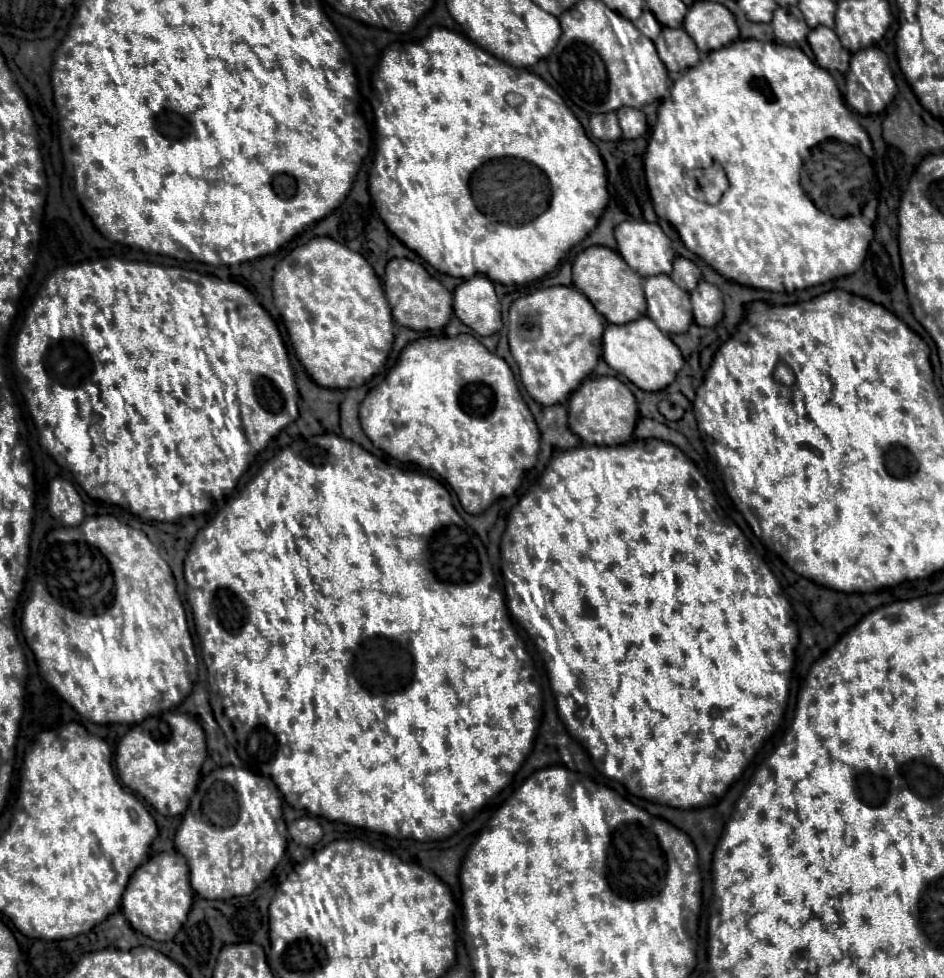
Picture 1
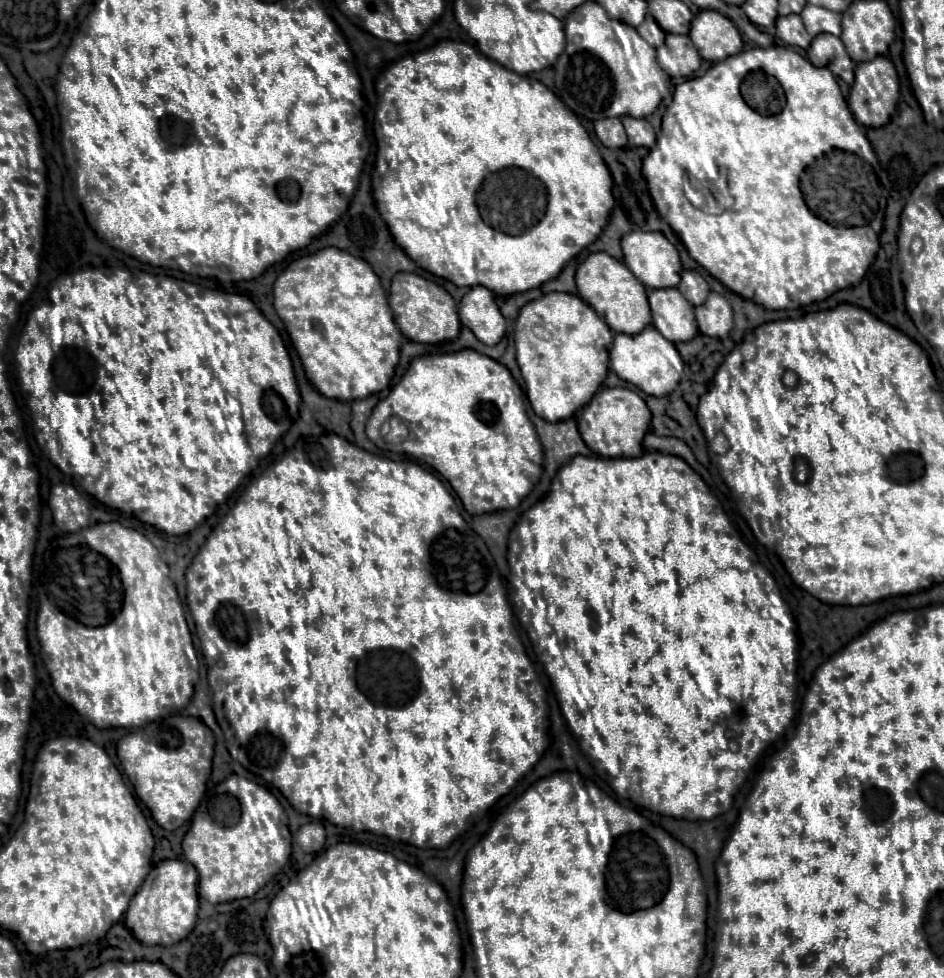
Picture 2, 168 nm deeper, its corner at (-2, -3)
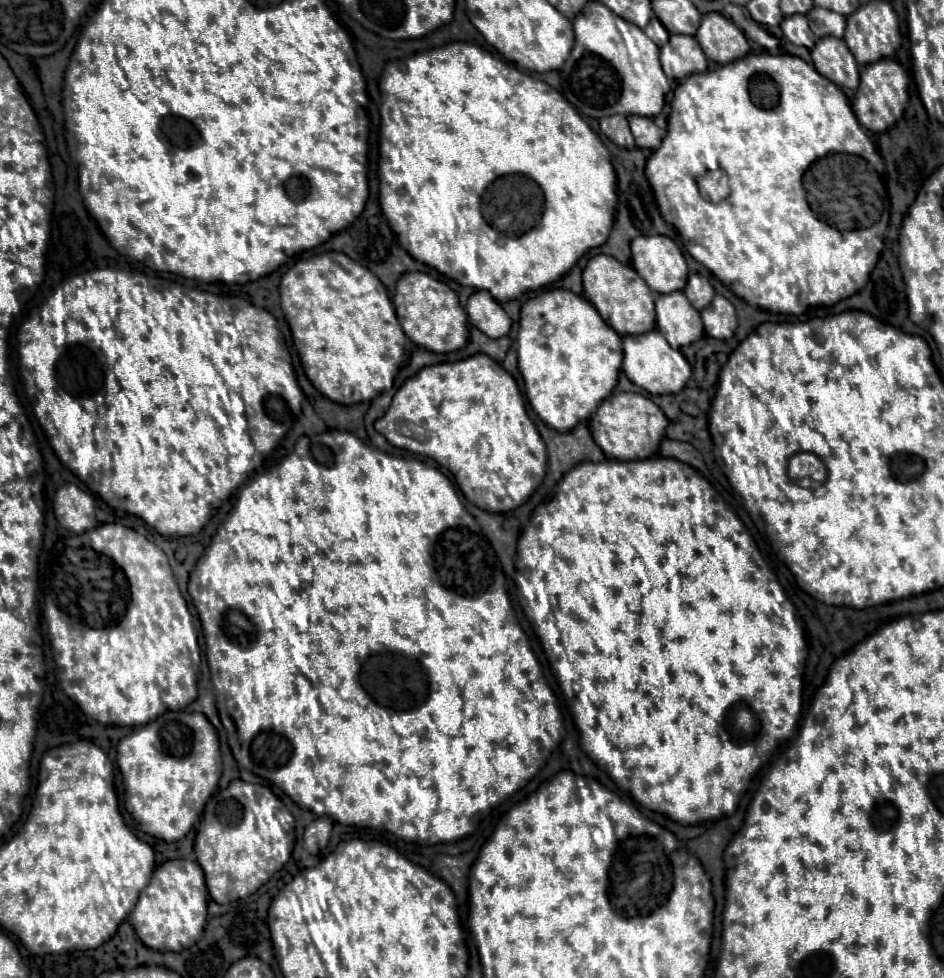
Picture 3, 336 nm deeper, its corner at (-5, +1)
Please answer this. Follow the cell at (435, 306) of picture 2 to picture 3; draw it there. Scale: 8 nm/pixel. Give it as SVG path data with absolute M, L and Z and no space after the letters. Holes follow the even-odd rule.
M407 272L397 280L393 306L405 334L417 344L431 352L455 352L465 346L469 328L467 314L459 304L457 294L441 280L431 278L423 272Z

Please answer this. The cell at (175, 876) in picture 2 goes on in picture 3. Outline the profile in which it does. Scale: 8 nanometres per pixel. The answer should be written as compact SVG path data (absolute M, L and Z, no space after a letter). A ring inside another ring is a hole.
M167 860L159 866L147 888L139 894L137 906L133 908L129 922L133 924L141 942L153 950L179 952L193 946L203 934L207 918L207 886L203 870L193 860Z

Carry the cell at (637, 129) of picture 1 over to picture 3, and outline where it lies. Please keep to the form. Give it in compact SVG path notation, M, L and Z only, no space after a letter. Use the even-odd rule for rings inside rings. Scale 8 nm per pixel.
M629 116L629 126L639 148L657 148L663 140L663 130L645 116Z

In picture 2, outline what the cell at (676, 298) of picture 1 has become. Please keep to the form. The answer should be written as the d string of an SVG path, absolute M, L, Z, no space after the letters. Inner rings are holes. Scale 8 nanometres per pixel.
M648 290L652 308L652 324L670 342L688 342L698 334L694 306L676 290Z

